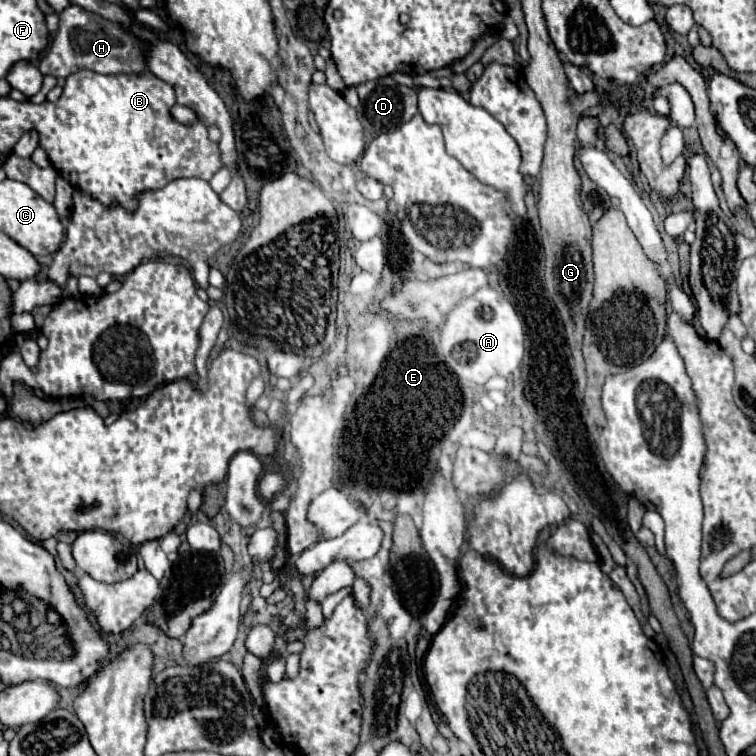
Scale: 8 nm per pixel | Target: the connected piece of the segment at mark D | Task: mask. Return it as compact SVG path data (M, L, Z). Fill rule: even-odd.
M382 76L364 84L356 86L358 96L360 96L360 104L356 108L358 120L362 122L364 130L370 134L382 134L382 132L390 132L396 130L398 126L402 126L404 122L408 122L416 112L418 112L418 104L416 104L416 90L408 88L408 86L400 86L396 84L390 76Z

